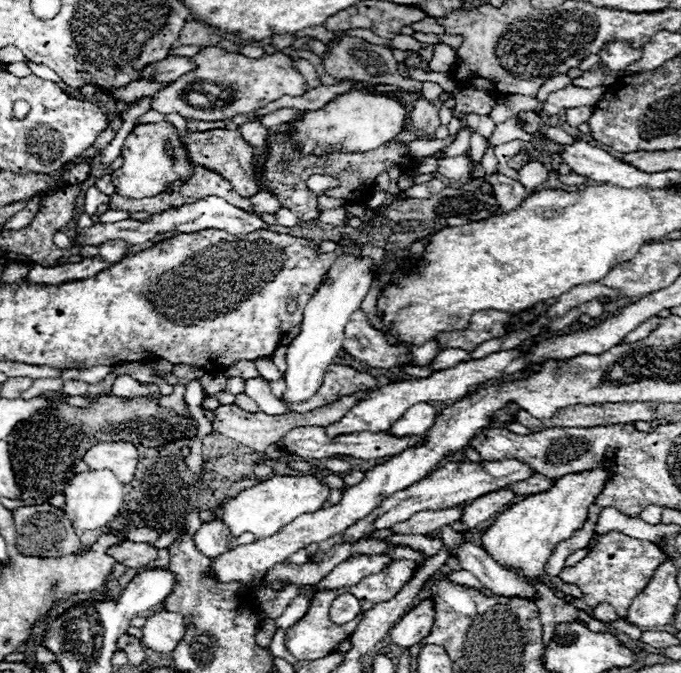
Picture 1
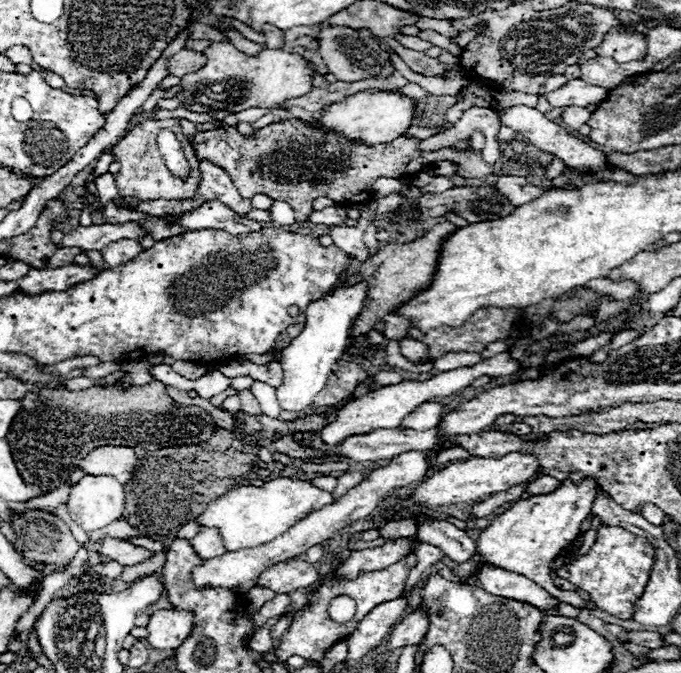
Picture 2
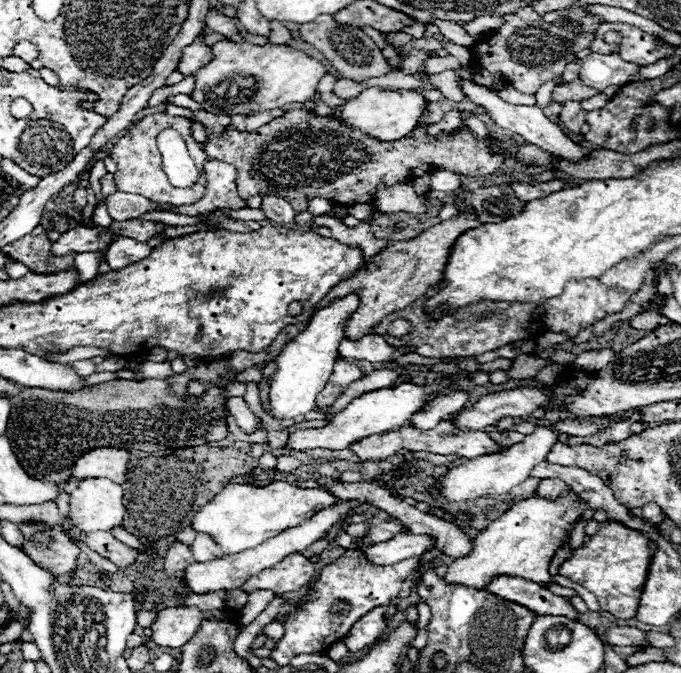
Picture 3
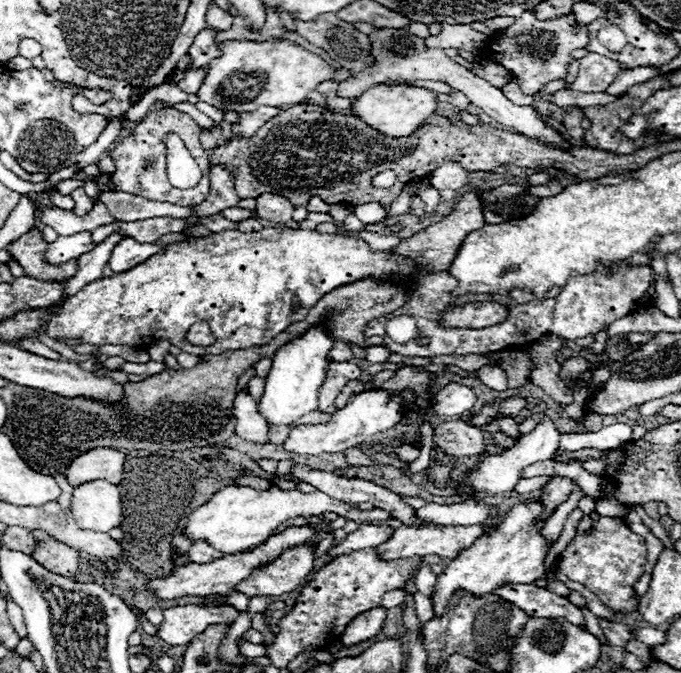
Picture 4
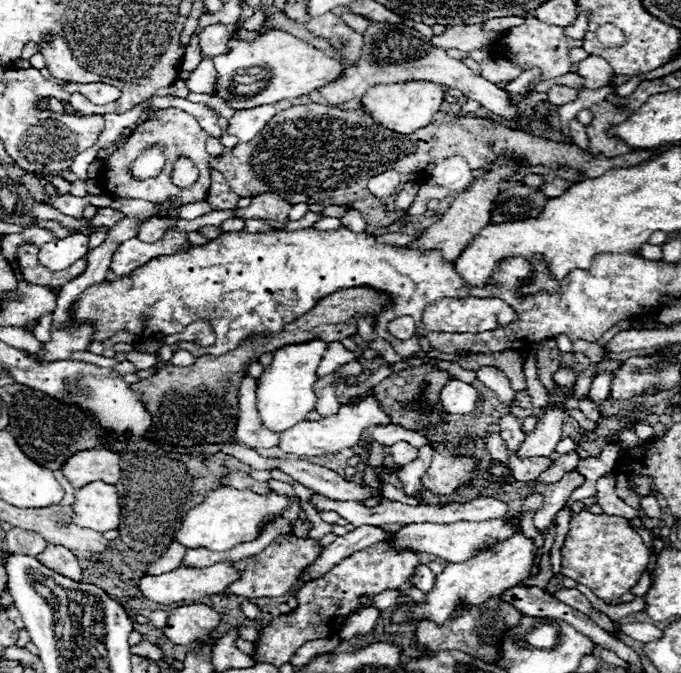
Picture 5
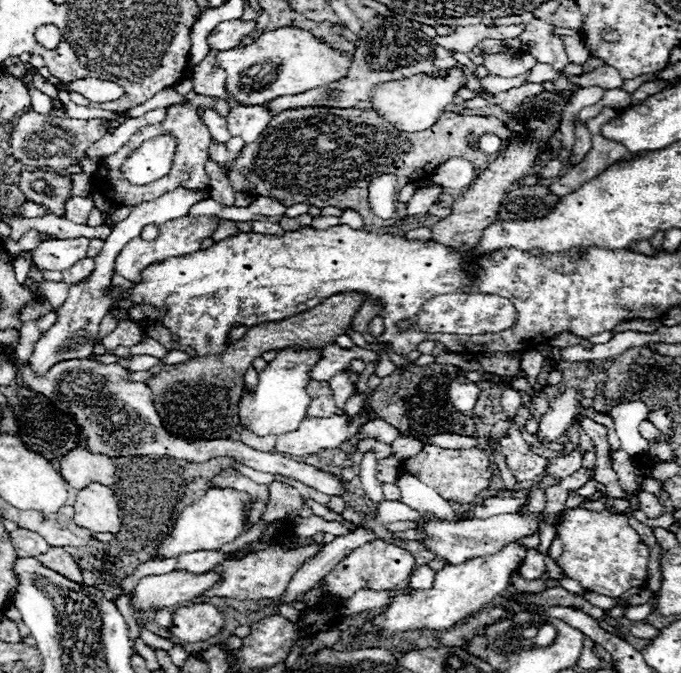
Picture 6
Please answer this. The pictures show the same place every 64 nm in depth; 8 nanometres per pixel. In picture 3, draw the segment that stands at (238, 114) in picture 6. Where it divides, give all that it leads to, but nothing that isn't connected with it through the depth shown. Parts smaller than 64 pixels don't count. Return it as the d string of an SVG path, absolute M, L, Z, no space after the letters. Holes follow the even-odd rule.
M264 110L264 112L256 112L256 114L252 114L252 116L246 118L246 130L248 132L254 132L256 128L260 128L260 126L268 124L270 120L280 118L280 116L284 116L284 110Z

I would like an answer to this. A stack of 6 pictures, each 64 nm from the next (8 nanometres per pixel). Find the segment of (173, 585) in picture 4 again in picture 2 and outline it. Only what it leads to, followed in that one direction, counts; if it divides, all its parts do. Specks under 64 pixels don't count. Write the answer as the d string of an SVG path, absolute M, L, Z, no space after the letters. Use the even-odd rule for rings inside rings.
M430 450L430 452L408 452L408 454L394 456L388 466L370 472L358 486L350 488L340 500L320 508L320 512L312 512L312 514L304 516L292 528L288 528L288 532L276 536L276 540L270 540L270 542L256 546L256 548L242 548L236 552L226 552L224 556L216 556L216 560L206 560L202 566L194 568L194 576L192 576L194 584L196 586L212 586L212 588L224 586L224 588L248 592L252 586L256 586L258 576L266 568L270 568L278 562L286 562L286 560L306 552L310 546L322 544L324 540L332 538L344 526L350 526L352 522L370 516L374 512L374 508L380 506L384 502L384 498L388 498L390 492L394 492L396 488L408 486L412 482L420 482L426 476L426 470L430 468L428 454L438 454L438 450L436 452L434 450Z

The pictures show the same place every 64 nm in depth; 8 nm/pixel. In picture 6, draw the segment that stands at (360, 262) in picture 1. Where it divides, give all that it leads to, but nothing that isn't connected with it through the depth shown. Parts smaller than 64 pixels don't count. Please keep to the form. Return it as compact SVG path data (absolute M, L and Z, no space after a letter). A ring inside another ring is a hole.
M284 348L276 354L276 358L260 372L258 386L252 396L242 396L240 402L240 422L252 428L254 434L284 434L298 428L298 424L306 418L306 408L310 406L312 398L306 392L310 378L310 370L316 366L316 362L322 358L322 348L310 348L310 350L292 350Z

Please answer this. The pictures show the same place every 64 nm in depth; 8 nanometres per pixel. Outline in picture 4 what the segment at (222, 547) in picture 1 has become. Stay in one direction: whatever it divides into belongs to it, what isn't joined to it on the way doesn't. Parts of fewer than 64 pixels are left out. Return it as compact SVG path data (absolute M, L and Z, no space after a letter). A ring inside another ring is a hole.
M196 540L196 542L190 546L188 554L190 554L190 560L196 562L196 564L208 564L208 562L224 556L220 550L212 548L206 540Z

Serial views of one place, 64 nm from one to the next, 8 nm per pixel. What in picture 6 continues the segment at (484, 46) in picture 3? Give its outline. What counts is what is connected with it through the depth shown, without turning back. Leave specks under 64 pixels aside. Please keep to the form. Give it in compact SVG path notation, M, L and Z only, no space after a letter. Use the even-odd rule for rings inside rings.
M538 18L526 24L524 32L518 36L520 42L528 42L528 48L522 52L532 54L536 62L540 64L550 64L554 70L562 72L566 64L570 62L564 50L564 42L560 36L554 36L554 26L546 24Z

